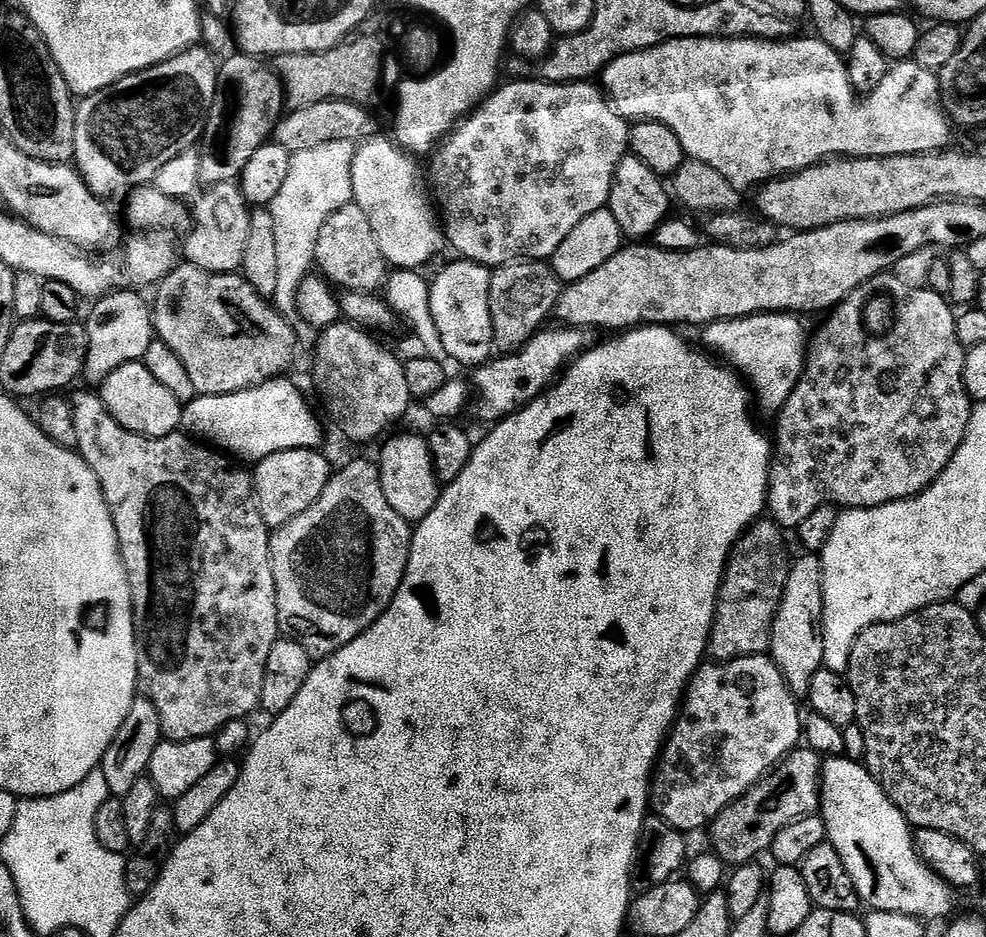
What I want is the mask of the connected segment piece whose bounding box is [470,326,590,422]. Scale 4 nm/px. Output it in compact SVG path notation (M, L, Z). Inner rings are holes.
M563 326L545 327L543 330L531 336L521 348L514 352L497 355L491 360L487 360L481 364L479 368L471 369L470 388L474 393L474 408L476 404L476 416L480 420L492 420L491 422L499 422L513 416L519 408L536 400L556 383L558 377L563 373L564 369L589 347L589 333L583 328L566 328Z

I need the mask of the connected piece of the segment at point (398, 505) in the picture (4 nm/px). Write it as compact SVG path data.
M400 436L397 440L388 440L378 459L380 469L380 485L382 494L386 494L386 502L398 510L403 520L418 522L434 510L438 502L442 485L436 479L432 469L431 456L428 450L427 439L421 436Z

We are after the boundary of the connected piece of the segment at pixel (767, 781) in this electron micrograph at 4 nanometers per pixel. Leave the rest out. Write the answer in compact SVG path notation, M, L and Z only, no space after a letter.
M807 746L797 747L788 753L767 776L742 798L738 798L722 814L712 820L706 835L712 839L711 851L715 852L725 865L739 866L753 863L771 849L778 830L798 822L798 818L814 816L820 810L820 769L822 757Z

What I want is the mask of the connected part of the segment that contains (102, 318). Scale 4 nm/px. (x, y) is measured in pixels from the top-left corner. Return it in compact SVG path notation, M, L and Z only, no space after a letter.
M113 290L107 296L99 297L88 312L86 331L88 352L84 355L83 375L88 376L92 386L99 386L118 366L143 361L146 350L150 350L154 339L152 309L149 301L143 300L136 290Z

